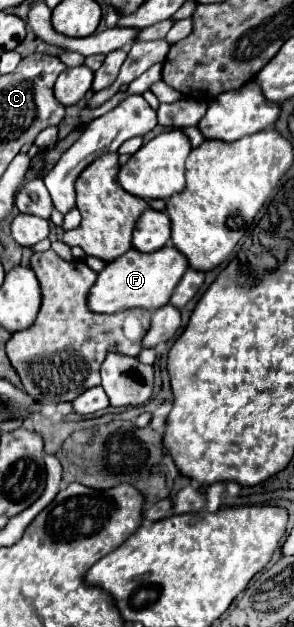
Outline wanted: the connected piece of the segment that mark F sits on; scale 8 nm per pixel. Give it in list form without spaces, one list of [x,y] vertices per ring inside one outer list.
[[[171,245],[153,253],[139,253],[135,249],[129,249],[125,255],[107,263],[105,269],[97,275],[97,281],[89,289],[87,305],[93,313],[101,315],[113,315],[135,307],[155,311],[169,303],[173,289],[177,287],[187,269],[187,259]]]

